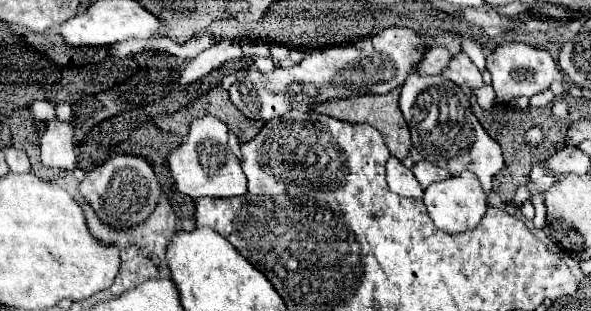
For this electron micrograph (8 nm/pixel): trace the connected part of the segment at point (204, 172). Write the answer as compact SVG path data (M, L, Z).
M205 115L201 119L195 119L183 143L169 153L167 163L169 163L177 189L193 199L197 197L237 197L237 195L247 193L247 181L243 175L241 163L227 145L227 127L217 117Z

